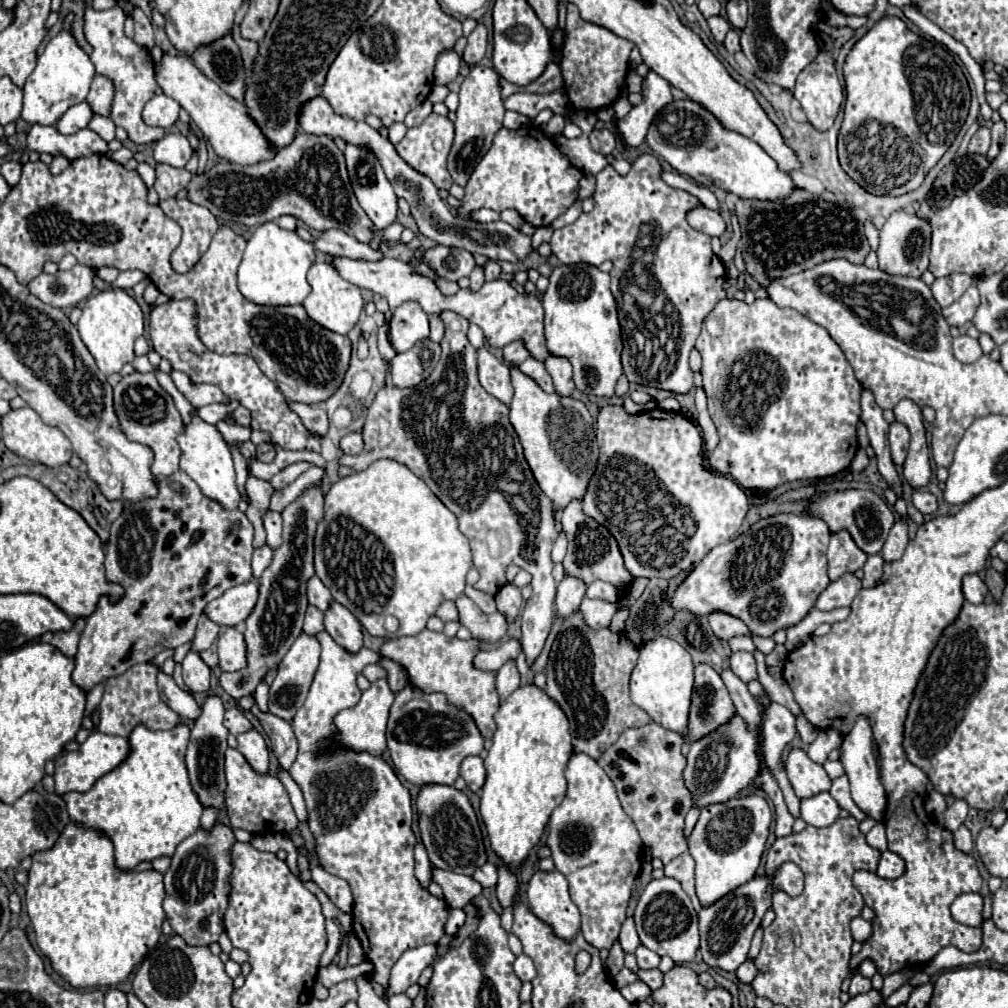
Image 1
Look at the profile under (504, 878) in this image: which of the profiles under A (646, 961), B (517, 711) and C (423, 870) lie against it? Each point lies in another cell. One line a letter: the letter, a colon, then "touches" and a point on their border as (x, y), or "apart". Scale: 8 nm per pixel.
A: apart
B: touches (506, 866)
C: apart

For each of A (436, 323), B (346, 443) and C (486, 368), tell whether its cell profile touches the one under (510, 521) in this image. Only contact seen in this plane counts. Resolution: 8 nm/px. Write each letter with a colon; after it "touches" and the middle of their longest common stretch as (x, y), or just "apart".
A: touches (444, 326)
B: touches (361, 449)
C: touches (483, 386)

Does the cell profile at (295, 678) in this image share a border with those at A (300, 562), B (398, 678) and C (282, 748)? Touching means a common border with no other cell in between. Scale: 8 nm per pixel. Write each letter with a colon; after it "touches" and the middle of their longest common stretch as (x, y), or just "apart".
A: touches (288, 650)
B: apart
C: touches (280, 717)

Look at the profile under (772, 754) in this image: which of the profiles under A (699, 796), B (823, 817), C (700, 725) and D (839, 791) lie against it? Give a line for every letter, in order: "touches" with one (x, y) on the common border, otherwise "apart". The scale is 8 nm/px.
A: touches (760, 744)
B: touches (799, 808)
C: apart
D: apart

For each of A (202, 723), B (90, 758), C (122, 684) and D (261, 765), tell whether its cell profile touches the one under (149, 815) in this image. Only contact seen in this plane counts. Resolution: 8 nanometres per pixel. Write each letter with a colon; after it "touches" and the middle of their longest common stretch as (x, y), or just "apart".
A: touches (187, 768)
B: touches (103, 775)
C: touches (151, 728)
D: apart

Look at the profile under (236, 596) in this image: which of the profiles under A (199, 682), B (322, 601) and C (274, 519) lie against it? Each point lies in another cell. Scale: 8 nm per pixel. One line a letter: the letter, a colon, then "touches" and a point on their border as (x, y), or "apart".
A: apart
B: apart
C: apart

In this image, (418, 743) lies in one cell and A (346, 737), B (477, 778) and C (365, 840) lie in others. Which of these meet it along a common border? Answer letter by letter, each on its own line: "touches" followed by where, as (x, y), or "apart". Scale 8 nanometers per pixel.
A: touches (387, 721)
B: touches (463, 760)
C: touches (398, 773)

